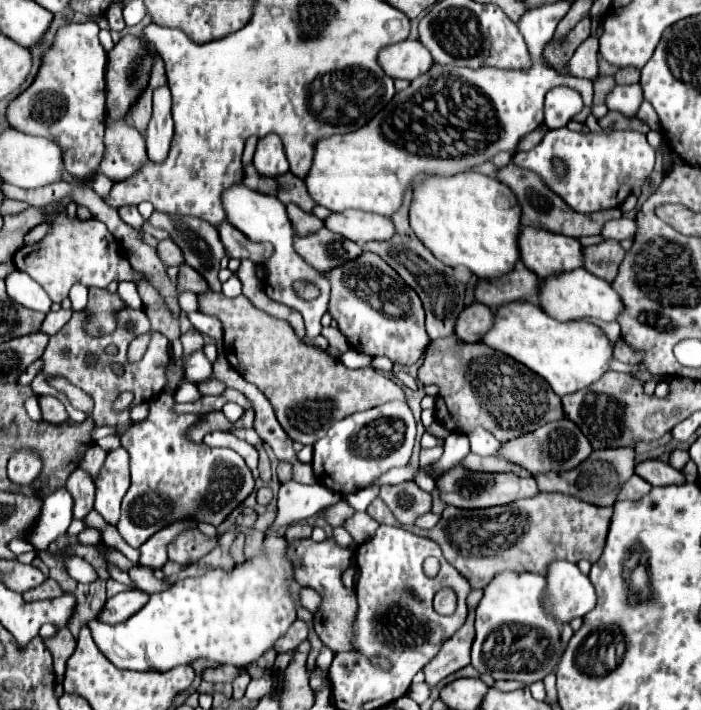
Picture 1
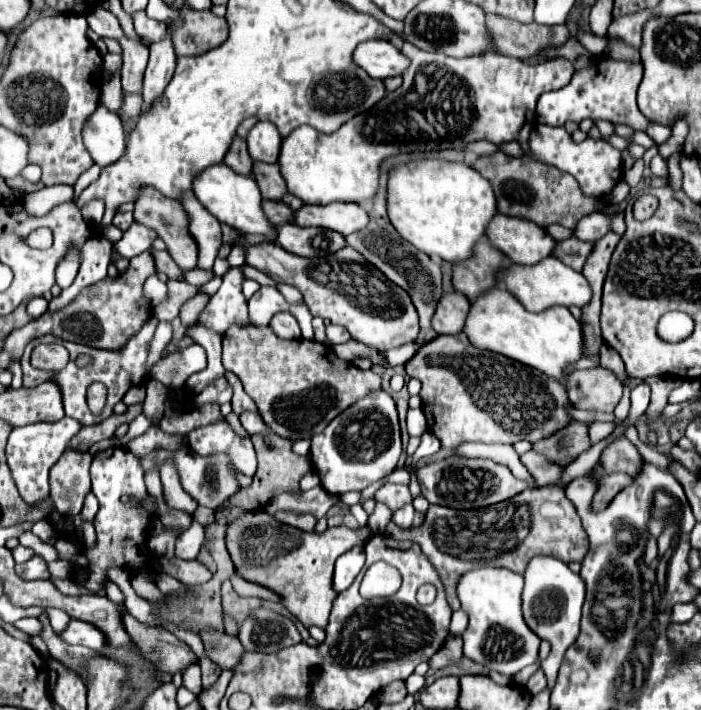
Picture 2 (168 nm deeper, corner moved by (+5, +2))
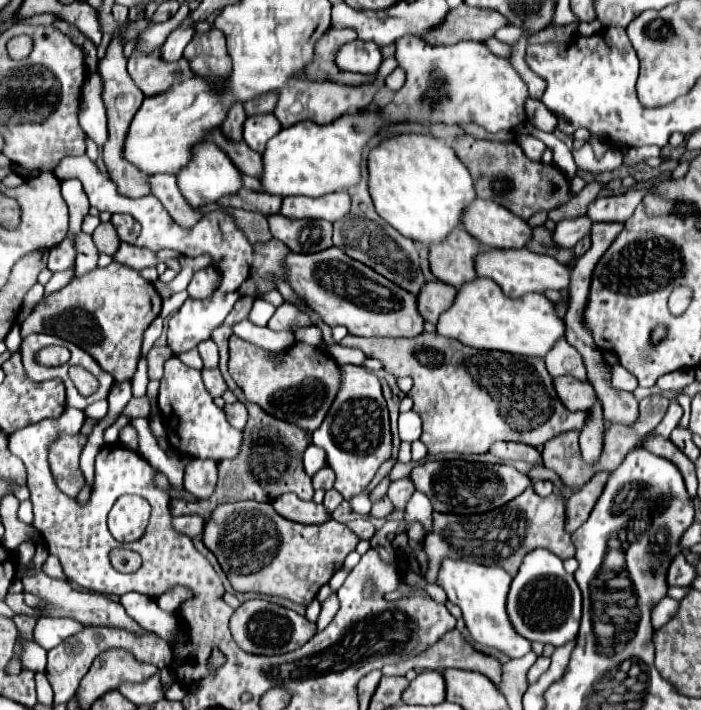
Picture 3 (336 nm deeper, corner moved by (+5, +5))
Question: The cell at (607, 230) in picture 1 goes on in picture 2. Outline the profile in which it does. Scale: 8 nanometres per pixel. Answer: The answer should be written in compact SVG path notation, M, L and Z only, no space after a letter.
M593 213L587 215L585 219L581 219L581 223L577 223L577 229L573 231L577 239L581 241L591 241L595 243L597 239L601 239L605 233L609 233L609 215L607 213Z

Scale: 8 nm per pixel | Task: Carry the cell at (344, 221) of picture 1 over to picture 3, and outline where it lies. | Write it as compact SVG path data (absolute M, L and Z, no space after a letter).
M331 192L329 196L305 198L305 196L287 196L283 198L281 214L287 218L323 218L335 222L343 218L351 208L347 192Z

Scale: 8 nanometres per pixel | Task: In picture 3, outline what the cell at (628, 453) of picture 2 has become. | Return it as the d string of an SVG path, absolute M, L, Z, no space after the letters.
M423 332L415 338L359 338L347 334L339 344L359 348L367 358L381 360L385 370L393 376L413 378L413 388L407 396L413 400L413 412L421 416L423 434L419 440L427 446L431 456L441 452L483 454L497 440L541 446L561 432L581 430L587 418L587 412L571 412L561 404L553 388L553 378L545 368L545 360L537 356L525 358L505 352L475 350L453 338L443 338L437 332Z

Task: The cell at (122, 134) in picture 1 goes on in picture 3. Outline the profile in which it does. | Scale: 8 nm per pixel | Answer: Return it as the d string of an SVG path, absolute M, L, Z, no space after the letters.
M91 74L85 80L85 90L81 92L81 112L79 112L79 124L85 130L89 138L95 140L97 146L103 146L107 142L107 114L101 100L101 88L103 82L99 74Z

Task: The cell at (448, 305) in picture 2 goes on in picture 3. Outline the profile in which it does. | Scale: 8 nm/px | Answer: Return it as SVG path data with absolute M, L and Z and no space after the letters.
M425 282L421 286L421 292L417 296L417 304L419 304L419 312L427 322L437 322L439 314L445 312L453 300L455 300L457 290L445 282Z

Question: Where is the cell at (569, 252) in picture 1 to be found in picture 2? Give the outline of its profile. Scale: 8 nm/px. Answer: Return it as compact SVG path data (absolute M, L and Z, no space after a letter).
M497 213L487 227L489 241L501 249L511 263L535 265L545 257L551 257L557 241L535 223L527 219L513 219Z

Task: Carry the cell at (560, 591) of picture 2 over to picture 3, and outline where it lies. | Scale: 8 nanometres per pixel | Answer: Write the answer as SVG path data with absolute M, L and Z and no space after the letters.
M533 550L523 558L519 572L511 582L507 610L509 620L513 620L513 628L517 628L519 636L539 640L543 644L563 646L579 632L581 592L575 578L565 572L561 558L549 550Z

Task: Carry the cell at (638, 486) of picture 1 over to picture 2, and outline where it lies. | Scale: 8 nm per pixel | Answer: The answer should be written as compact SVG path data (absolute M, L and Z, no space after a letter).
M612 473L601 479L601 485L593 497L593 509L603 509L613 501L613 497L623 491L629 483L633 483L633 477L625 473Z

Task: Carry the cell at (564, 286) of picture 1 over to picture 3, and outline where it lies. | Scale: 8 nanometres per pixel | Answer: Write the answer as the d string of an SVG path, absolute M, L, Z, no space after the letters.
M511 248L511 250L485 250L477 258L477 276L491 278L499 284L499 288L509 298L519 298L527 292L545 292L545 290L563 290L569 288L569 270L565 264L559 264L557 260L529 252L527 248Z

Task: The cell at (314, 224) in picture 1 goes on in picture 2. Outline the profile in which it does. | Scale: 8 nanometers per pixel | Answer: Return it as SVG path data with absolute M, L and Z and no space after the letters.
M265 201L263 203L263 211L267 215L267 219L273 225L285 225L285 223L293 223L293 211L287 203L283 201Z

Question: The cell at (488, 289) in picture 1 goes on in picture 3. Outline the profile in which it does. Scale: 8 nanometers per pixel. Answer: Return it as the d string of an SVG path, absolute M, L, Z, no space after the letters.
M457 226L441 244L429 244L429 268L437 280L459 288L475 278L473 260L479 252L479 242Z

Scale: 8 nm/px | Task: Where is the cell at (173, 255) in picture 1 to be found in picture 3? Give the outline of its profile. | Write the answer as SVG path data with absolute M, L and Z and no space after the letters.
M111 262L107 268L95 268L85 276L73 278L65 288L49 294L23 320L21 338L43 332L65 338L87 350L95 362L109 372L115 382L131 380L141 358L145 328L159 316L161 296L155 286L139 276L137 270Z

